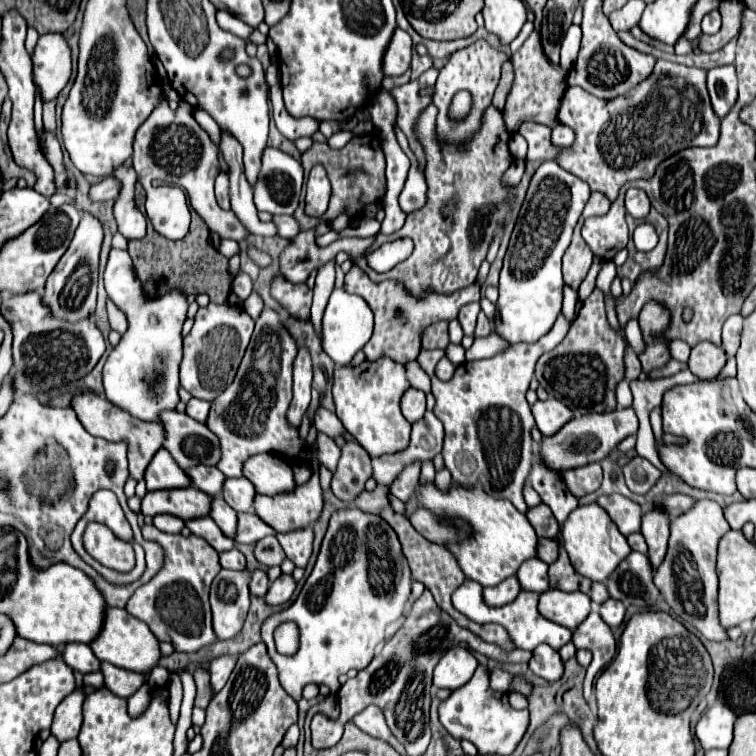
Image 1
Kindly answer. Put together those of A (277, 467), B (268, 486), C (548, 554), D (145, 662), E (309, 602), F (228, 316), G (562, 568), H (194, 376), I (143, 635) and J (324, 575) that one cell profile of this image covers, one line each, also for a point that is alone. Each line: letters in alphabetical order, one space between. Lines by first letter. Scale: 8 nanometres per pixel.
A B
C
D I
E J
F H
G

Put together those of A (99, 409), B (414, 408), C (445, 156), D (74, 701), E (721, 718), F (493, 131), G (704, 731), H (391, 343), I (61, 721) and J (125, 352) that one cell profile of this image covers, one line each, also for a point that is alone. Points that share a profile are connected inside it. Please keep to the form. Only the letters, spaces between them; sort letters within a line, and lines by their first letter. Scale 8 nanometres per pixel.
A
B
C F
D I
E G
H
J

